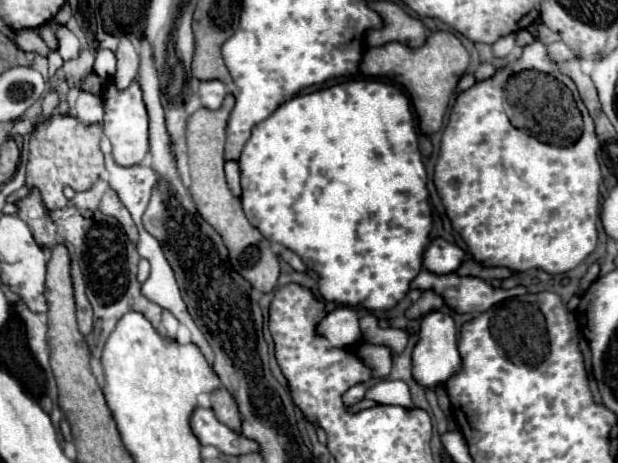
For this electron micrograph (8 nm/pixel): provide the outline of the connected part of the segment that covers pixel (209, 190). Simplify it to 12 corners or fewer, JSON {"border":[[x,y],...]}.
{"border":[[234,108],[188,118],[190,194],[222,236],[234,270],[270,292],[270,242],[246,220],[224,178]]}

